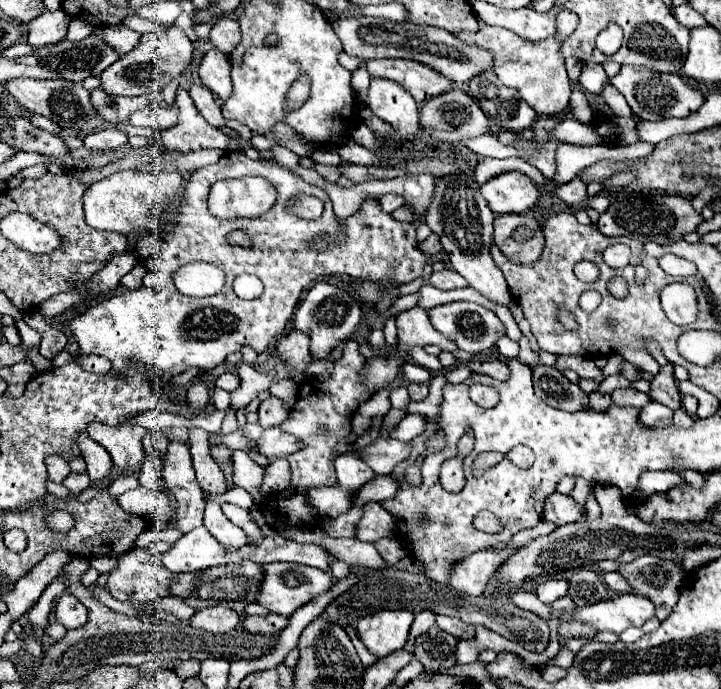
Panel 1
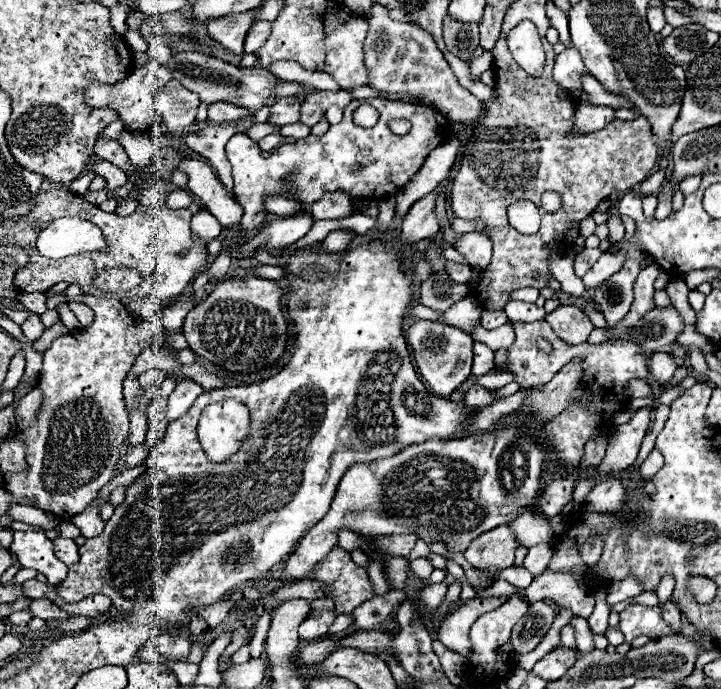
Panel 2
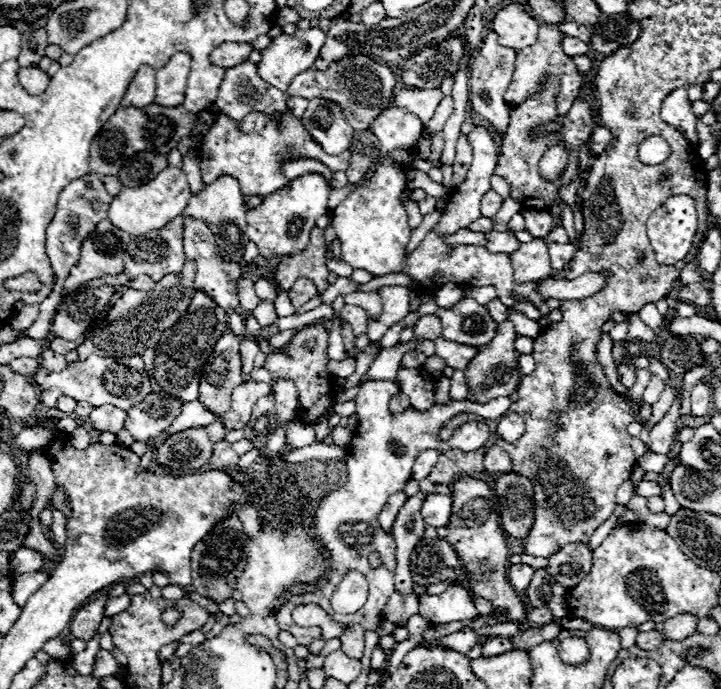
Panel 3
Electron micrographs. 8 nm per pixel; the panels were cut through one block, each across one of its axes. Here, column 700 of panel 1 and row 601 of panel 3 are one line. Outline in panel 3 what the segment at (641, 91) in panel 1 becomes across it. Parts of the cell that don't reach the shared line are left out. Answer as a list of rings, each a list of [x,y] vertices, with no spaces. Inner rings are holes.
[[[100,596],[98,600],[84,604],[80,610],[76,610],[72,622],[70,622],[70,632],[76,638],[82,640],[92,640],[96,636],[96,630],[104,618],[104,604],[108,596]]]

